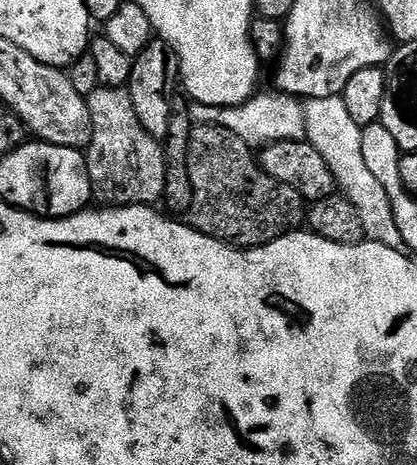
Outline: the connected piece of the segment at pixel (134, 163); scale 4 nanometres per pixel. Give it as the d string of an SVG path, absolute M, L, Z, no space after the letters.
M100 87L86 99L93 123L91 142L85 150L92 198L103 207L158 206L165 191L167 155L164 146L141 127L130 92Z

